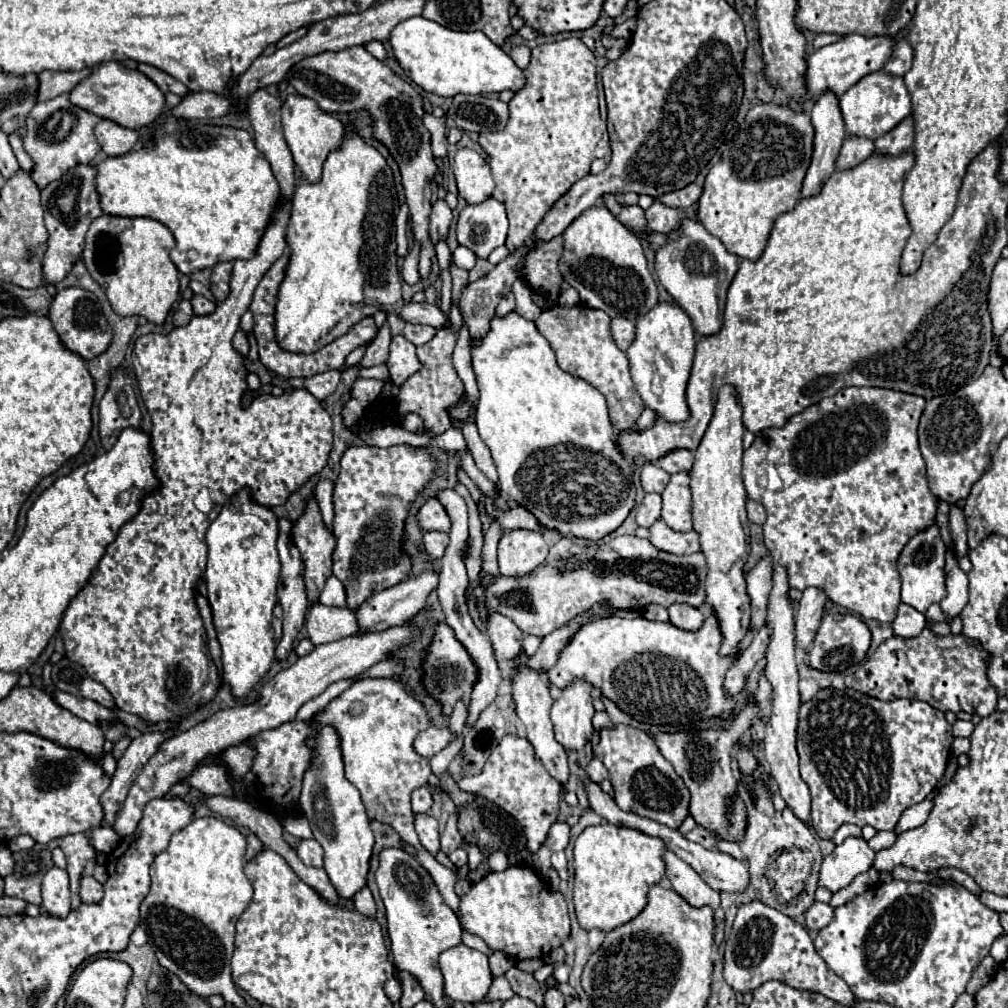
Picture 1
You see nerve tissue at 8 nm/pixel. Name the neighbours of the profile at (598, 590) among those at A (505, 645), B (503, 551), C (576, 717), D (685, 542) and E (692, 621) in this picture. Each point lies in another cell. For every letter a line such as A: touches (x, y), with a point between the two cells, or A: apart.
A: touches (510, 620)
B: touches (530, 571)
C: apart
D: touches (670, 552)
E: touches (686, 604)

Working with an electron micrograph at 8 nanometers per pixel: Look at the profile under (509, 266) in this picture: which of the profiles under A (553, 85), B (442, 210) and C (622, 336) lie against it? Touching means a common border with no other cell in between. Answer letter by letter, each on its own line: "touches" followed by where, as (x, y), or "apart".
A: touches (522, 258)
B: apart
C: apart

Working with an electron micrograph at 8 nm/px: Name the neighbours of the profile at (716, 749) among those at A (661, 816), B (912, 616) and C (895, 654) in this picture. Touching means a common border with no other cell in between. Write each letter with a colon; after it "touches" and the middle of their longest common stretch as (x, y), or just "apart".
A: touches (675, 771)
B: apart
C: apart

